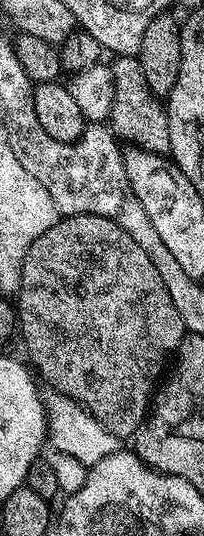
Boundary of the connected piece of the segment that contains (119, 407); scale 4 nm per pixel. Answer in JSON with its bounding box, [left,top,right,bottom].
[16,213,188,439]

